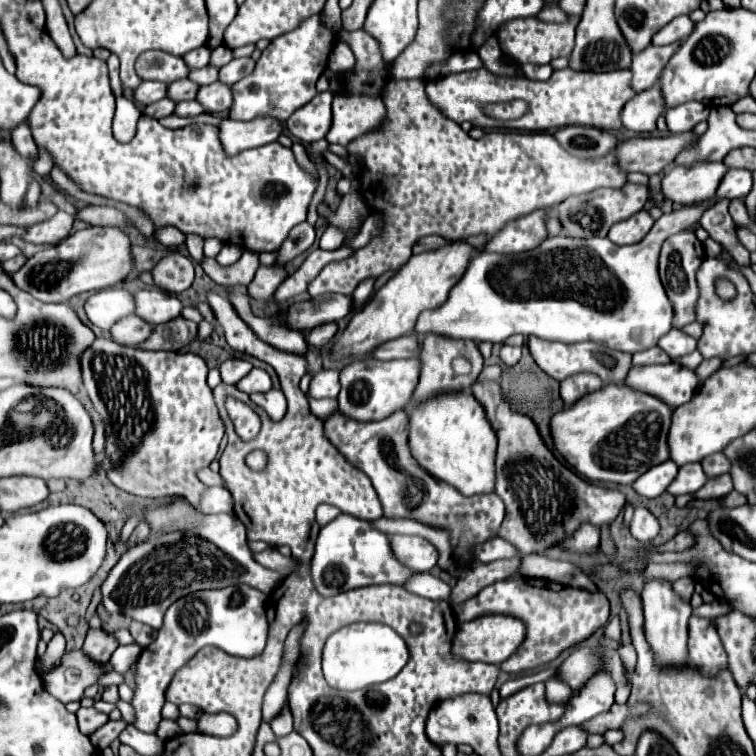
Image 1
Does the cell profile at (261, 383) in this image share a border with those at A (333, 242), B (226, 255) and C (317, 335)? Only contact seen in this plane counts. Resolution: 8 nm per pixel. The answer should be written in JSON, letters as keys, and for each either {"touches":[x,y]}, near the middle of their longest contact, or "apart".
{"A":"apart","B":"apart","C":"apart"}

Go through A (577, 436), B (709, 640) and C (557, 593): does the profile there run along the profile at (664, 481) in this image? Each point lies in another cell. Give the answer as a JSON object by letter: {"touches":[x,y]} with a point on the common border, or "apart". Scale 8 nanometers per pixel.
{"A":{"touches":[649,470]},"B":"apart","C":"apart"}

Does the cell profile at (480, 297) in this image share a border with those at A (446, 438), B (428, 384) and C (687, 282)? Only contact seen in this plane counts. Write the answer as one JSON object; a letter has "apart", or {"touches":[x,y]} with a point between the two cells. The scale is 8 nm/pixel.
{"A":"apart","B":{"touches":[450,337]},"C":{"touches":[659,274]}}

